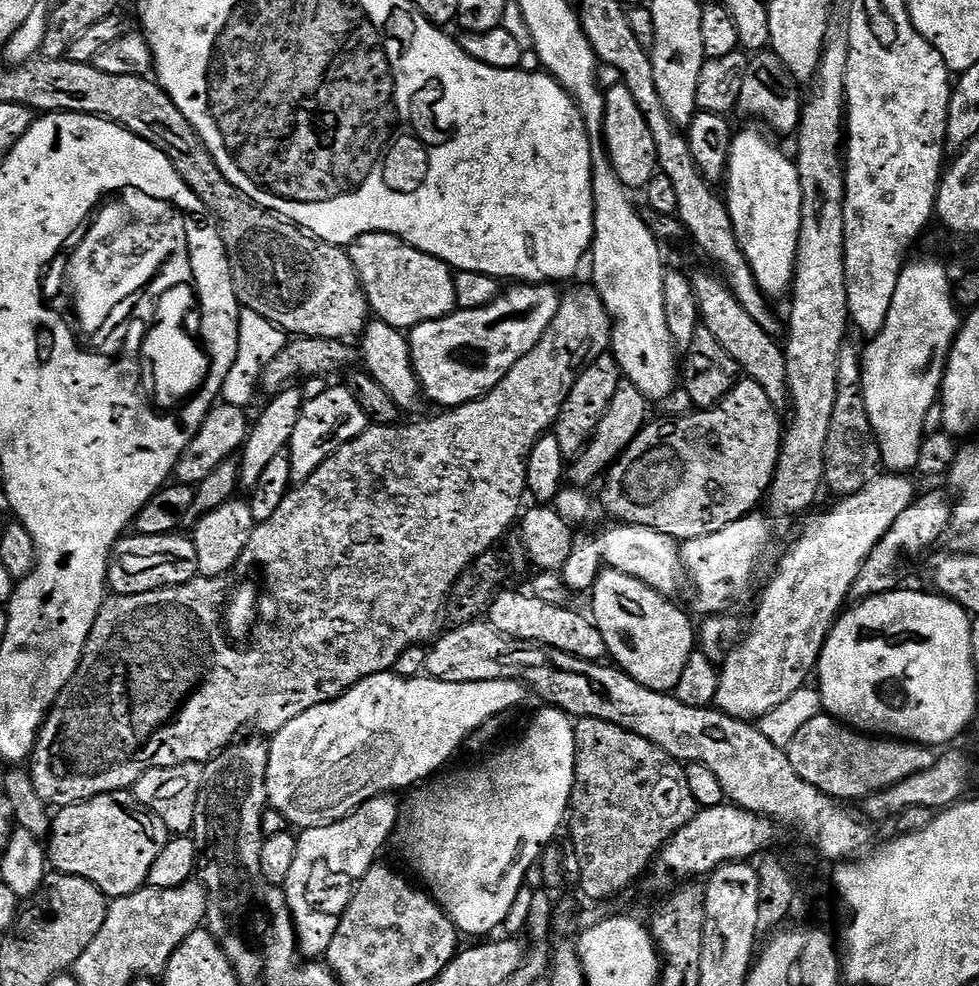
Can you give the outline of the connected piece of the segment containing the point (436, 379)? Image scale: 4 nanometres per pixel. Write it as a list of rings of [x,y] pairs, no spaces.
[[[517,283],[509,292],[501,291],[496,299],[491,300],[481,308],[465,308],[457,310],[450,316],[440,320],[422,322],[417,328],[411,329],[408,336],[408,345],[412,351],[412,366],[416,371],[416,378],[420,383],[423,395],[428,396],[436,404],[441,404],[441,409],[461,408],[472,400],[477,400],[486,395],[502,378],[506,378],[508,371],[546,334],[550,322],[554,322],[554,314],[558,314],[561,289],[555,283],[529,284]]]

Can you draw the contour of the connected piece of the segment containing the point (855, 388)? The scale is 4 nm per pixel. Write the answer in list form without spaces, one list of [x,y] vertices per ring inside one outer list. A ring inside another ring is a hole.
[[[852,342],[840,348],[836,363],[836,393],[834,414],[830,414],[830,434],[826,438],[824,451],[824,484],[837,497],[853,496],[865,488],[874,477],[881,475],[880,447],[874,430],[870,426],[870,414],[866,414],[864,387],[862,386],[862,356]]]

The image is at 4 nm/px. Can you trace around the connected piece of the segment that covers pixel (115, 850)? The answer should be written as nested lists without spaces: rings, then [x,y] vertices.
[[[131,791],[107,792],[80,804],[67,804],[53,815],[52,831],[46,837],[47,863],[57,872],[94,882],[106,897],[129,896],[148,884],[150,870],[169,839],[170,833],[162,818],[147,812]]]

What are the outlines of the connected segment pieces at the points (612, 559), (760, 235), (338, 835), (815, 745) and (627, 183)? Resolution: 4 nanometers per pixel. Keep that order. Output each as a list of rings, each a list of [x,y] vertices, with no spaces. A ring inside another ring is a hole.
[[[616,522],[613,528],[605,530],[598,536],[600,555],[607,567],[618,570],[622,574],[630,574],[630,578],[638,578],[638,582],[646,582],[654,590],[664,596],[675,597],[680,587],[685,587],[686,573],[682,548],[671,536],[662,534],[645,524],[625,524]]]
[[[759,127],[737,131],[728,151],[726,203],[740,249],[754,270],[758,286],[769,298],[789,291],[796,274],[796,251],[800,241],[802,186],[793,157],[771,144]]]
[[[392,794],[375,796],[346,818],[326,826],[305,828],[296,836],[294,863],[290,866],[290,874],[282,881],[282,887],[290,914],[296,921],[298,947],[305,957],[323,957],[330,942],[334,942],[342,904],[328,899],[335,888],[343,886],[344,880],[359,882],[381,859],[380,851],[390,844],[400,822],[402,808],[398,800],[396,804],[396,799]]]
[[[827,714],[810,718],[810,722],[798,730],[794,742],[788,744],[786,751],[790,766],[794,766],[796,773],[810,782],[810,786],[825,792],[837,802],[863,802],[870,794],[886,790],[912,774],[930,770],[937,758],[931,747],[895,738],[873,738]]]
[[[616,82],[612,89],[604,92],[602,139],[604,149],[608,152],[608,161],[614,166],[625,188],[647,189],[651,180],[658,175],[654,134],[650,134],[650,126],[646,126],[646,118],[642,118],[642,110],[638,110],[638,102],[634,102],[634,94],[630,94],[630,90],[622,82]]]

